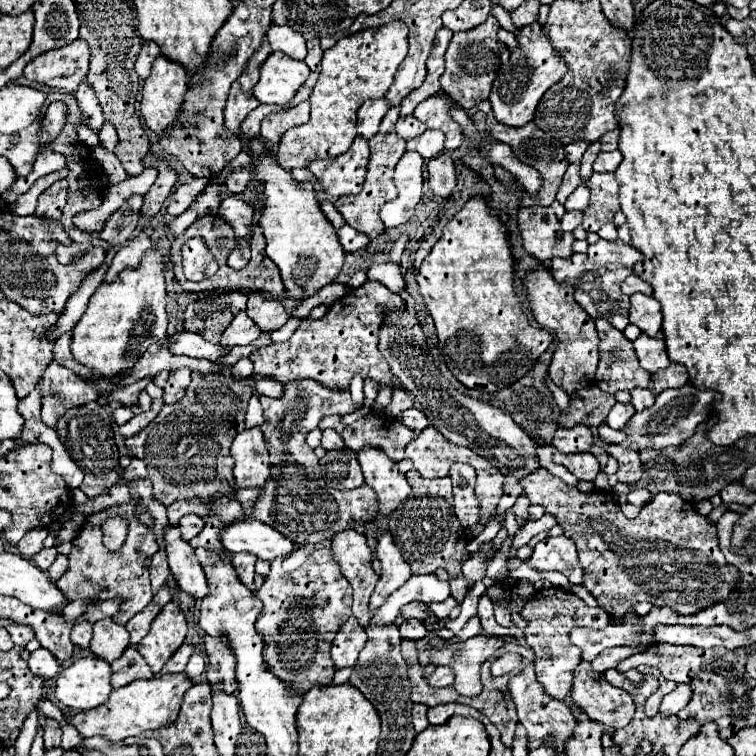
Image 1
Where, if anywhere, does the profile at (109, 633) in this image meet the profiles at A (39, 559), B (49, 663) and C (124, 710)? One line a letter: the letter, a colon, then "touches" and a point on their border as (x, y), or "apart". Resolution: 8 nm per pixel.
A: apart
B: apart
C: apart

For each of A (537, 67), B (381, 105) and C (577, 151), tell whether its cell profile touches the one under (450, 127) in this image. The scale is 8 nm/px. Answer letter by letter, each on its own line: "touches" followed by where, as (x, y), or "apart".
A: apart
B: apart
C: apart

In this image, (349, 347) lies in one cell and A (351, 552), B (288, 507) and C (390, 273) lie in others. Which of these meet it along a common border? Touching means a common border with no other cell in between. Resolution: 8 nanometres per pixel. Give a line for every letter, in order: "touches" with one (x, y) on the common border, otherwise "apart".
A: apart
B: touches (319, 382)
C: touches (383, 285)

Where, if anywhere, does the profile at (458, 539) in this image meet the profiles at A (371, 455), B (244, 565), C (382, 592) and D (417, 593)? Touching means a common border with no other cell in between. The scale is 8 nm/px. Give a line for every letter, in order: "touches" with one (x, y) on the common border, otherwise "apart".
A: touches (405, 497)
B: apart
C: touches (400, 550)
D: touches (423, 574)

